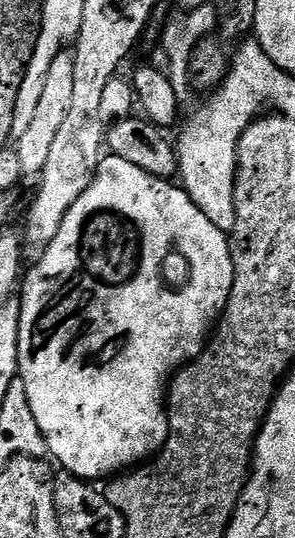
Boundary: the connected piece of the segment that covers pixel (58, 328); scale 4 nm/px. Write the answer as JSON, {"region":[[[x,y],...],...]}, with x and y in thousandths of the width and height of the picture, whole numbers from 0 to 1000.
{"region":[[[349,288],[346,299],[332,303],[332,322],[298,346],[298,353],[285,353],[285,361],[258,368],[231,398],[217,398],[217,413],[203,413],[190,442],[176,442],[163,465],[149,465],[142,478],[112,485],[105,498],[115,500],[105,506],[98,500],[85,507],[68,532],[75,574],[61,695],[88,714],[95,755],[108,755],[122,792],[136,792],[136,807],[149,807],[159,842],[173,849],[183,846],[210,861],[207,868],[237,883],[264,885],[295,896],[336,896],[332,892],[346,890],[356,894],[549,838],[549,831],[563,827],[563,814],[576,809],[576,783],[566,760],[556,757],[556,730],[603,686],[681,658],[705,638],[705,619],[766,576],[793,522],[780,455],[769,433],[749,424],[719,420],[719,413],[705,413],[698,400],[671,388],[664,375],[651,375],[627,349],[573,333],[502,323],[475,316],[475,309],[447,309],[447,301],[420,294]]]}

